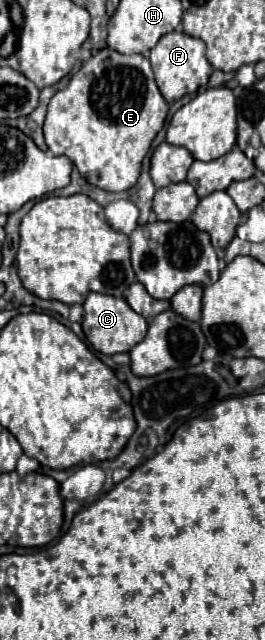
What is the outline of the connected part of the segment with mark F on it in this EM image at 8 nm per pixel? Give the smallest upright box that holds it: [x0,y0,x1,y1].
[151,30,213,102]

